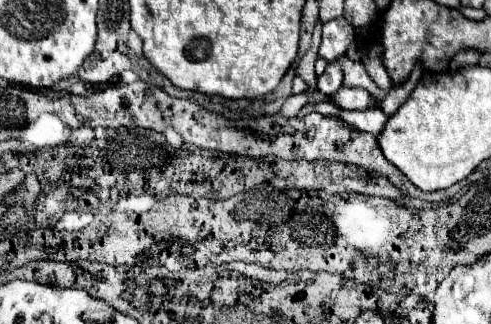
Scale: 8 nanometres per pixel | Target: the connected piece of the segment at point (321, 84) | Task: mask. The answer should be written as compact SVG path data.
M333 60L327 64L325 72L319 76L317 88L323 94L333 94L333 92L337 92L337 88L341 84L343 84L343 68L337 64L337 60Z

